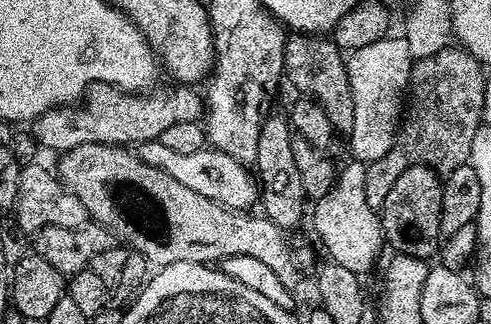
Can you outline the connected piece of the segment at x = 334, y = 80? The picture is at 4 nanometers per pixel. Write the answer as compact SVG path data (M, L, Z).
M294 37L286 45L285 82L290 82L298 90L299 96L313 99L322 106L322 111L332 121L335 132L349 133L353 129L353 91L346 72L344 55L337 44L326 37L311 41L306 37Z

